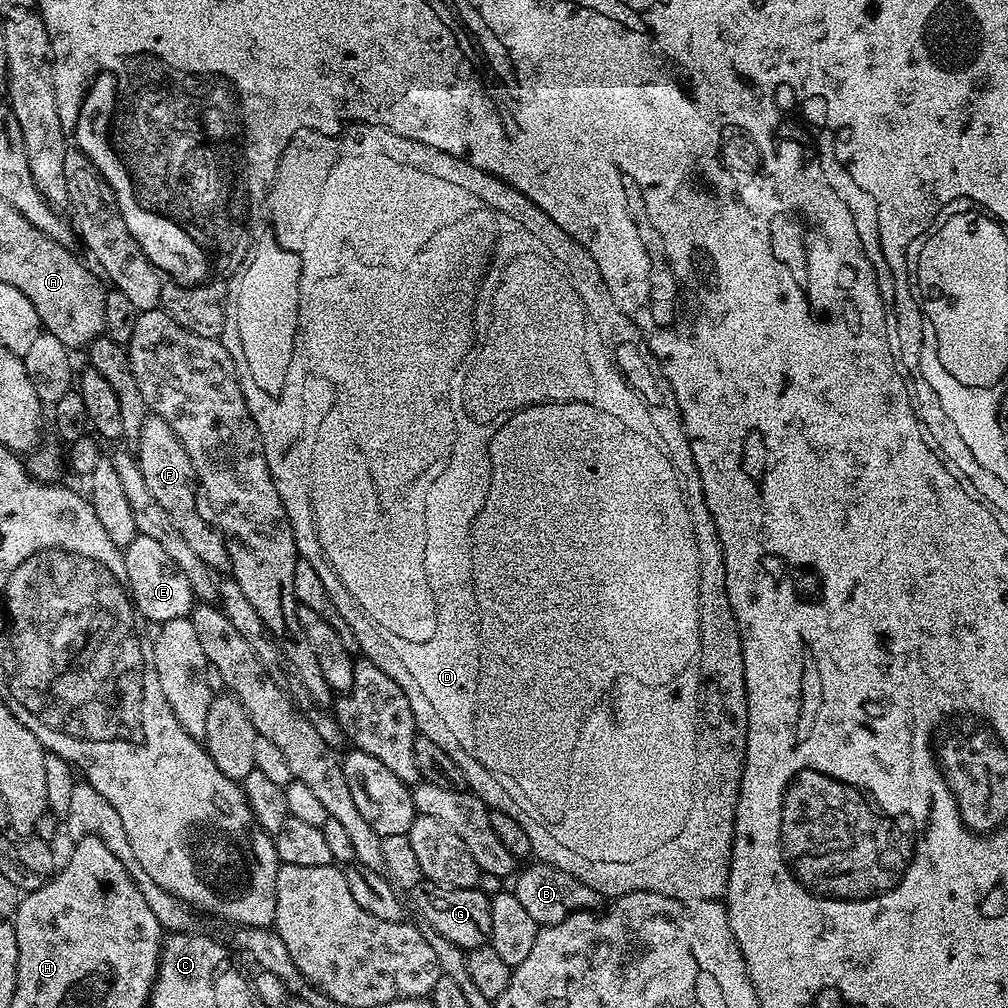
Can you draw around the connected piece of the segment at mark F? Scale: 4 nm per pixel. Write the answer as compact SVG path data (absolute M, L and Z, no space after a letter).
M149 414L135 445L134 455L150 494L154 494L158 506L162 506L166 514L170 514L170 522L174 522L178 534L182 534L183 540L190 545L190 550L194 550L194 554L198 554L198 558L202 558L202 562L206 562L213 573L227 573L232 563L224 541L224 532L212 519L208 500L200 490L200 479L194 470L194 462L190 462L190 454L186 454L182 442L178 442L178 434L174 434L174 430L170 430L170 426L162 422L162 418Z

